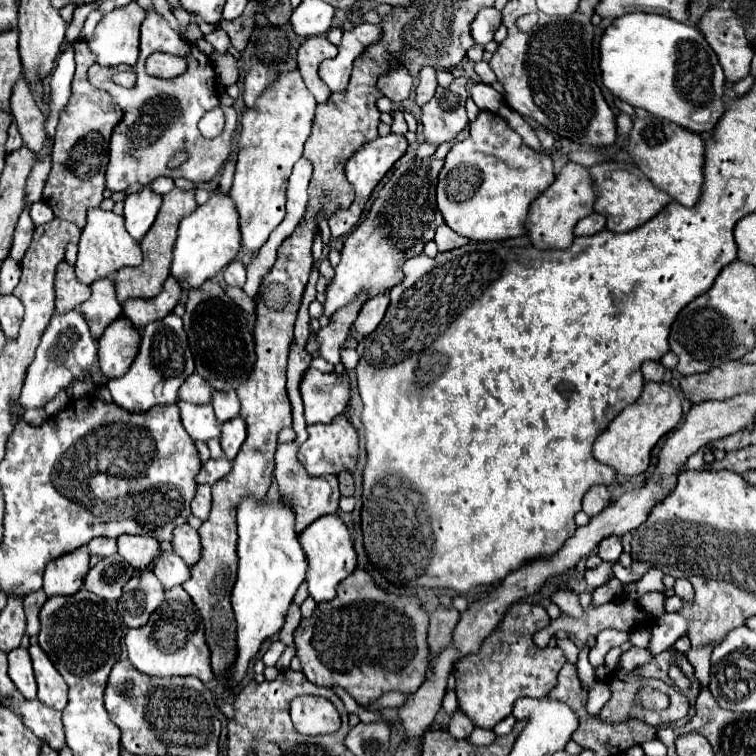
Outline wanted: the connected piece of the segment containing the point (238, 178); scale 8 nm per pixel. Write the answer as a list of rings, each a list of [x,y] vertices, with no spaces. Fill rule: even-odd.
[[[299,71],[283,73],[259,97],[253,109],[241,117],[239,155],[231,187],[231,201],[239,213],[241,247],[259,251],[269,233],[283,221],[285,215],[285,187],[293,165],[303,155],[303,145],[311,133],[317,101],[305,87]]]

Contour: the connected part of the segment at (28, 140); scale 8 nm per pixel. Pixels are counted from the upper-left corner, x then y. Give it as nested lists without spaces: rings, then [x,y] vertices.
[[[25,75],[19,77],[19,81],[13,87],[13,95],[11,95],[11,113],[19,125],[19,133],[23,137],[23,143],[31,149],[31,151],[39,151],[43,147],[43,115],[35,103],[33,91],[29,89],[29,83],[25,79]]]

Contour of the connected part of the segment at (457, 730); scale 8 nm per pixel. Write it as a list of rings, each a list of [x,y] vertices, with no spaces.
[[[461,709],[455,711],[455,715],[451,717],[449,721],[449,733],[455,737],[455,739],[467,739],[473,731],[473,723],[467,719],[467,715],[461,713]]]

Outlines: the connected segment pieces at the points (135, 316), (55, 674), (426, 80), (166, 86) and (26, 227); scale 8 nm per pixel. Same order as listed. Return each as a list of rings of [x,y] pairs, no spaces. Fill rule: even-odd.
[[[169,277],[163,285],[163,291],[151,299],[125,299],[123,315],[133,323],[135,329],[143,329],[147,323],[159,321],[169,315],[181,297],[181,287],[175,277]]]
[[[39,645],[29,647],[29,655],[33,661],[35,679],[39,687],[39,693],[37,693],[39,701],[43,701],[53,709],[63,711],[67,705],[67,683],[63,681],[63,677],[59,675],[59,671],[53,667],[53,663],[49,661],[49,657],[43,653]]]
[[[423,67],[423,71],[419,71],[419,85],[417,85],[417,105],[427,103],[433,95],[435,89],[439,87],[437,83],[437,69],[435,67]]]
[[[147,11],[145,21],[141,25],[141,53],[135,67],[101,67],[93,65],[87,73],[89,83],[93,83],[97,89],[107,91],[115,103],[125,113],[117,129],[111,137],[111,151],[109,151],[109,167],[107,167],[107,189],[111,191],[125,191],[127,187],[139,183],[149,185],[153,179],[165,175],[165,177],[183,177],[193,183],[207,183],[211,181],[225,161],[231,155],[231,139],[239,123],[239,115],[233,107],[223,107],[225,111],[225,129],[215,139],[205,139],[197,123],[205,115],[205,111],[219,107],[219,95],[217,95],[217,77],[211,59],[197,49],[197,45],[187,43],[177,35],[169,21],[163,19],[157,11]],[[153,51],[167,51],[175,55],[183,55],[189,61],[187,73],[175,77],[175,79],[159,79],[151,77],[145,71],[145,61]],[[121,71],[133,71],[137,75],[137,83],[133,87],[121,87],[113,81],[115,73]],[[175,153],[187,153],[187,161],[183,161],[177,169],[169,169],[169,161],[175,157]]]
[[[25,209],[17,221],[17,229],[15,229],[15,237],[13,237],[13,247],[11,247],[11,253],[9,257],[13,261],[21,261],[23,255],[27,253],[27,247],[31,243],[31,237],[33,237],[33,229],[35,229],[35,223],[33,219],[29,217],[29,211]]]

